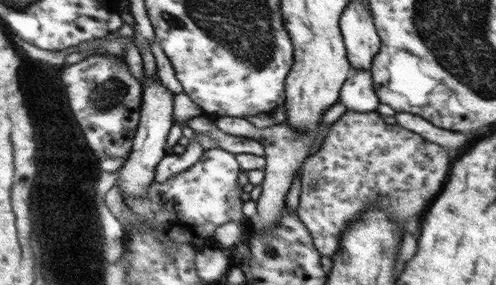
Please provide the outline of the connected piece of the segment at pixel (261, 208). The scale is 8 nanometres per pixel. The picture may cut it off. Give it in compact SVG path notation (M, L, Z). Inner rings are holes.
M337 101L334 105L329 106L324 113L323 118L319 122L316 131L297 131L287 123L276 124L272 127L256 127L252 122L246 118L241 117L214 117L213 120L218 129L236 137L247 137L259 141L265 149L265 158L267 165L265 167L265 177L262 186L261 198L257 201L258 215L262 222L262 228L256 229L263 234L266 230L271 230L280 219L282 219L282 211L286 207L287 194L291 188L293 181L298 175L298 170L308 157L308 151L312 147L316 137L320 135L320 131L324 131L324 127L330 127L338 118L347 111L347 107L341 102Z

